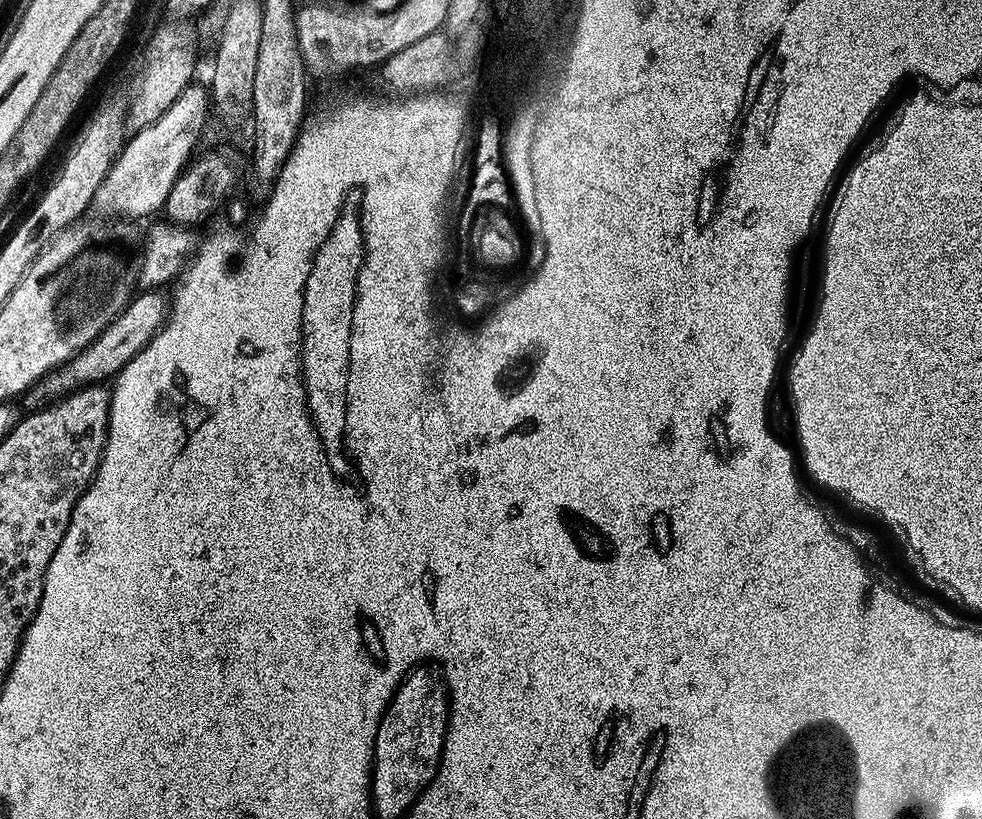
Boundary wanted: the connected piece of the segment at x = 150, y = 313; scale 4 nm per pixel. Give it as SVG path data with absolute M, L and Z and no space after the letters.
M144 290L133 295L120 315L115 316L102 330L102 334L90 346L86 346L77 356L52 369L43 380L39 381L38 389L48 398L59 398L76 391L81 386L96 384L115 377L122 371L126 362L130 362L137 354L155 338L156 333L164 327L164 321L170 311L169 301L160 290Z

